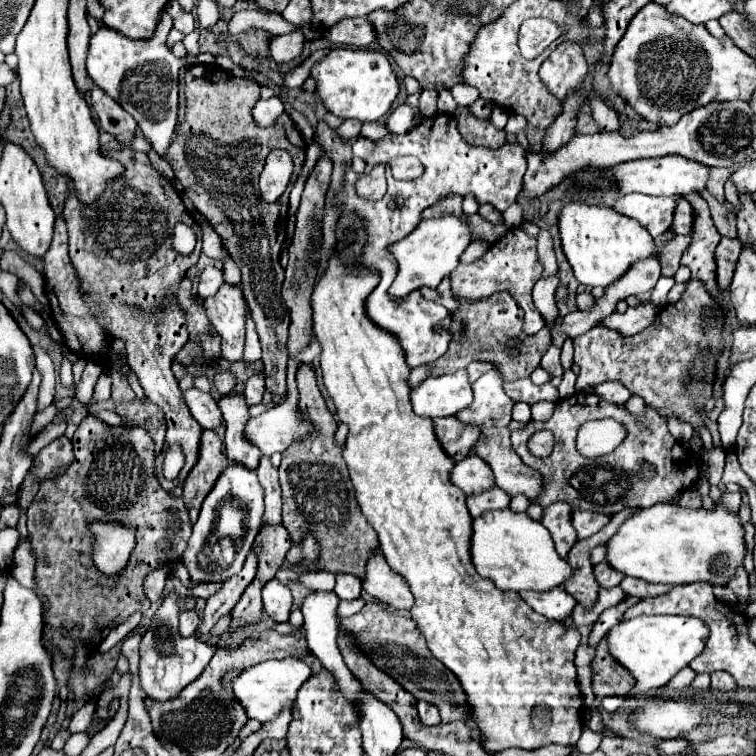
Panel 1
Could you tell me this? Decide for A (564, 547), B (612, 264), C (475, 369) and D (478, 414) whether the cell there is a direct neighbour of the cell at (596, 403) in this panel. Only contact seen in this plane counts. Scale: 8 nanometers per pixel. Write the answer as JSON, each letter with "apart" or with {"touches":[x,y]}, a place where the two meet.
{"A":{"touches":[562,502]},"B":"apart","C":"apart","D":{"touches":[527,465]}}

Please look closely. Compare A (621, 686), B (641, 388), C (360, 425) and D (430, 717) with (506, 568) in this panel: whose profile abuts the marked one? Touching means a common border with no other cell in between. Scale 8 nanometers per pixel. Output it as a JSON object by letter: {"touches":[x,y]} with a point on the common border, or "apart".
{"A":"apart","B":"apart","C":{"touches":[477,570]},"D":"apart"}

